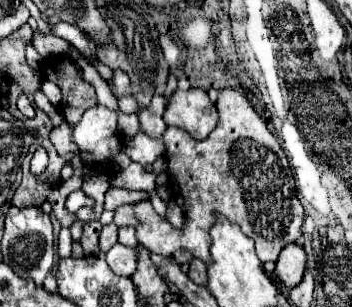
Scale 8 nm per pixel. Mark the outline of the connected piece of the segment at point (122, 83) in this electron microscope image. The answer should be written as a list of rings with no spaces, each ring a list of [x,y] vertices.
[[[113,71],[113,79],[111,81],[107,81],[107,85],[109,85],[109,89],[111,89],[111,93],[115,95],[115,97],[123,97],[123,95],[133,95],[133,89],[131,89],[131,81],[129,81],[129,77],[123,73],[123,71]]]

